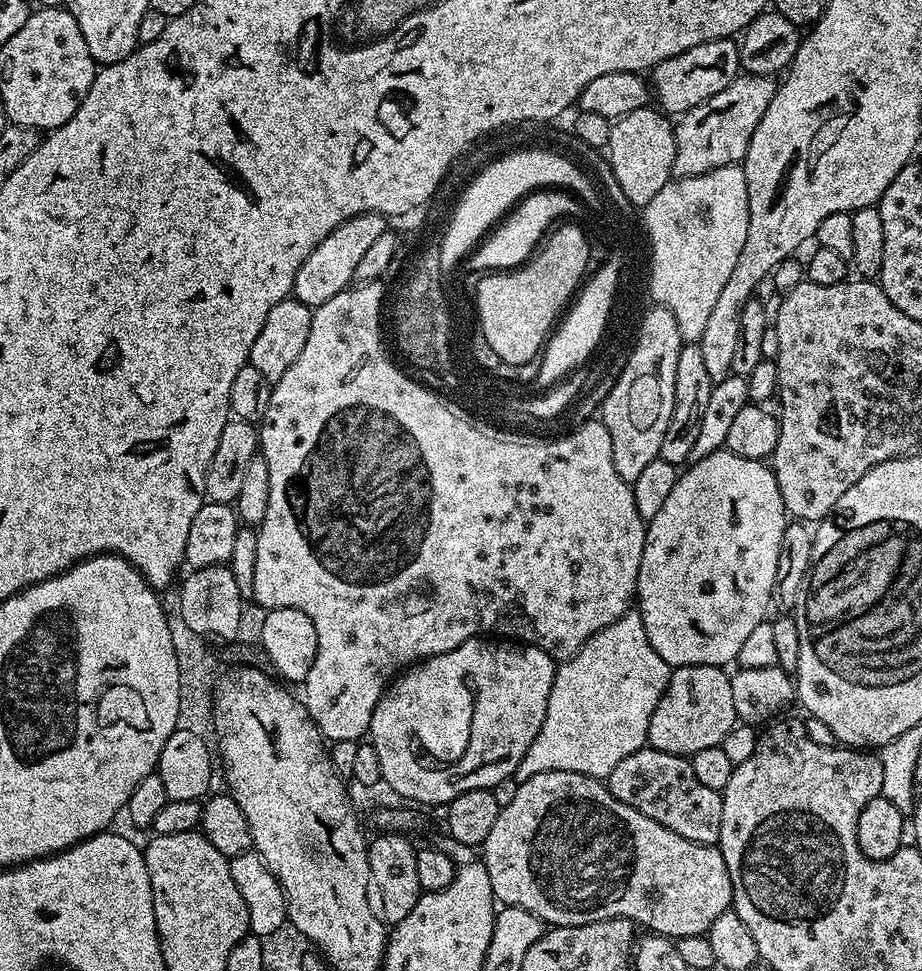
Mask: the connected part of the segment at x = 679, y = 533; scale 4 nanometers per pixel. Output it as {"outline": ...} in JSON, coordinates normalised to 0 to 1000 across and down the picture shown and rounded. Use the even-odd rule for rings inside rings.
{"outline":[[[782,463],[772,465],[760,474],[751,474],[734,489],[731,505],[727,505],[718,525],[709,529],[709,533],[702,537],[698,549],[698,565],[696,566],[696,583],[692,583],[692,599],[690,600],[689,621],[696,636],[696,645],[701,645],[701,657],[705,657],[705,665],[714,669],[714,674],[730,689],[758,684],[775,684],[790,686],[797,681],[800,669],[809,662],[809,657],[818,650],[818,645],[830,642],[833,625],[839,622],[839,611],[844,606],[842,592],[844,591],[844,571],[848,566],[848,546],[852,539],[852,528],[848,509],[844,505],[842,490],[832,477],[805,472],[800,468]]]}

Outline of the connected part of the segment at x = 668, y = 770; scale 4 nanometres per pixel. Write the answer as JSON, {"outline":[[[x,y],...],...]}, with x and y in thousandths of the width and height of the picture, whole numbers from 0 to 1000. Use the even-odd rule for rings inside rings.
{"outline":[[[706,768],[694,770],[680,781],[675,781],[666,793],[657,800],[659,817],[670,826],[679,826],[692,838],[709,842],[722,855],[740,859],[748,867],[775,870],[783,855],[783,819],[757,805],[753,789],[745,779],[722,777]]]}

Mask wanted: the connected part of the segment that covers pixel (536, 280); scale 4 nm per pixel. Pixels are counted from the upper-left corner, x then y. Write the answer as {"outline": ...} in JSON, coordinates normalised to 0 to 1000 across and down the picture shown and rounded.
{"outline":[[[612,235],[612,239],[603,239],[603,243],[599,243],[599,251],[586,260],[586,268],[581,268],[581,272],[573,272],[568,280],[555,280],[555,284],[534,284],[534,288],[525,288],[525,292],[521,292],[521,305],[515,309],[515,324],[521,325],[518,342],[531,352],[533,358],[543,369],[543,376],[554,377],[560,371],[573,371],[573,367],[581,365],[581,354],[586,354],[590,338],[599,334],[603,317],[614,317],[620,313],[629,297],[625,290],[626,284],[637,285],[633,268],[638,268],[633,243],[629,243],[625,235]]]}

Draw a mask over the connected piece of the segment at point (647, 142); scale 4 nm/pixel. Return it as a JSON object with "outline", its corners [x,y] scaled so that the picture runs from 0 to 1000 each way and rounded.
{"outline":[[[710,110],[693,111],[664,129],[657,153],[659,169],[664,172],[662,181],[675,192],[675,200],[679,200],[684,210],[703,210],[705,204],[730,184],[729,172],[734,156],[735,137],[730,125]]]}

